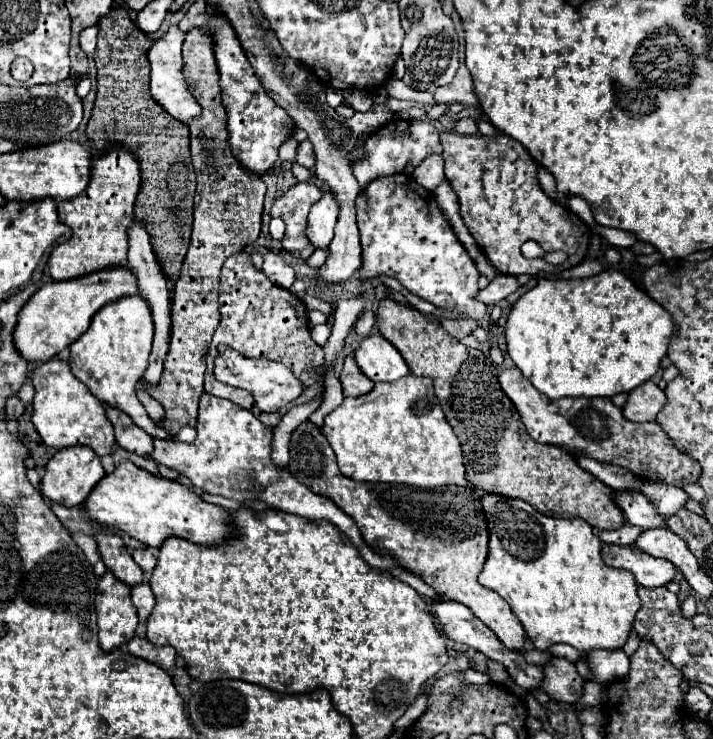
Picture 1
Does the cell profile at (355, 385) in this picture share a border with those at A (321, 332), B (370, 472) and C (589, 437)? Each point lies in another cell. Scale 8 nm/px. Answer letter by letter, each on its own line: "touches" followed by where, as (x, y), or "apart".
A: apart
B: touches (361, 394)
C: apart

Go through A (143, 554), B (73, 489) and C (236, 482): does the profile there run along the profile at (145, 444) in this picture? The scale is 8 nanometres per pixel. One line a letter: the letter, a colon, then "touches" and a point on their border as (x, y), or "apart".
A: apart
B: apart
C: touches (153, 446)

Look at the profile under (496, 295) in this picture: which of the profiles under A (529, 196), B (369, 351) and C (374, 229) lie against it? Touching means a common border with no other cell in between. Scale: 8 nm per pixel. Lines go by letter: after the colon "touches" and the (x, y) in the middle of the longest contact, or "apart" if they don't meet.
A: touches (508, 274)
B: apart
C: touches (481, 300)

